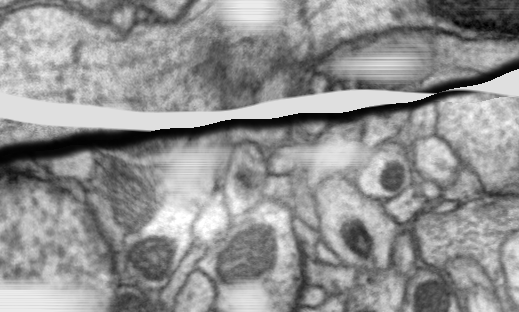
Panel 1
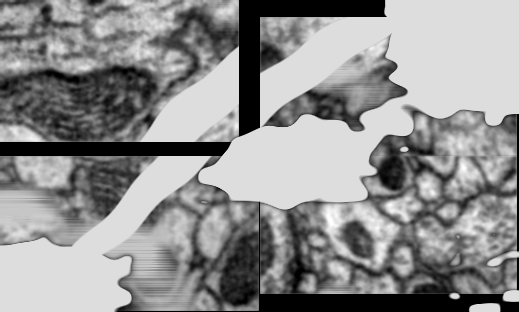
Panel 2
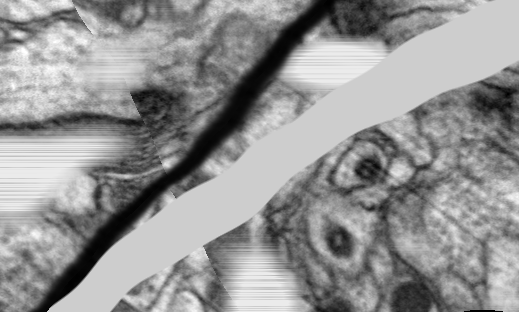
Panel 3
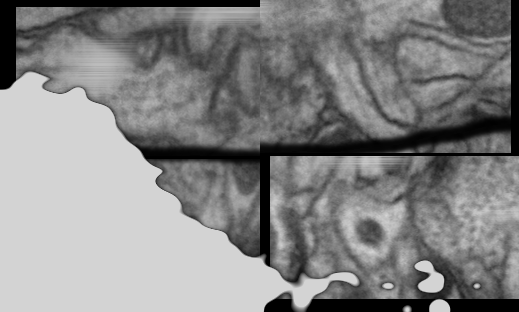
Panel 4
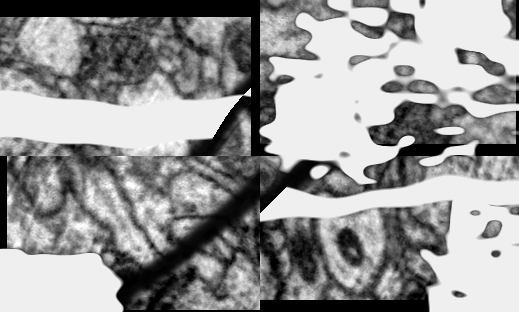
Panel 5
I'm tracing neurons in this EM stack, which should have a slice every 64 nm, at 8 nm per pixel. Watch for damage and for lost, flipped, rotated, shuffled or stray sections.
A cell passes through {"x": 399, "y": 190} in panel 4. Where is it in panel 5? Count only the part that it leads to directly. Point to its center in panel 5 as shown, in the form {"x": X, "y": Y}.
{"x": 339, "y": 181}

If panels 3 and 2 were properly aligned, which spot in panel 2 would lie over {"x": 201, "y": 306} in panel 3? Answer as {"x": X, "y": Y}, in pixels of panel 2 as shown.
{"x": 216, "y": 305}

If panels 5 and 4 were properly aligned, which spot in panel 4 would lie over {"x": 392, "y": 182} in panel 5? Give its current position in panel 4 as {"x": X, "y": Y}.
{"x": 423, "y": 195}

